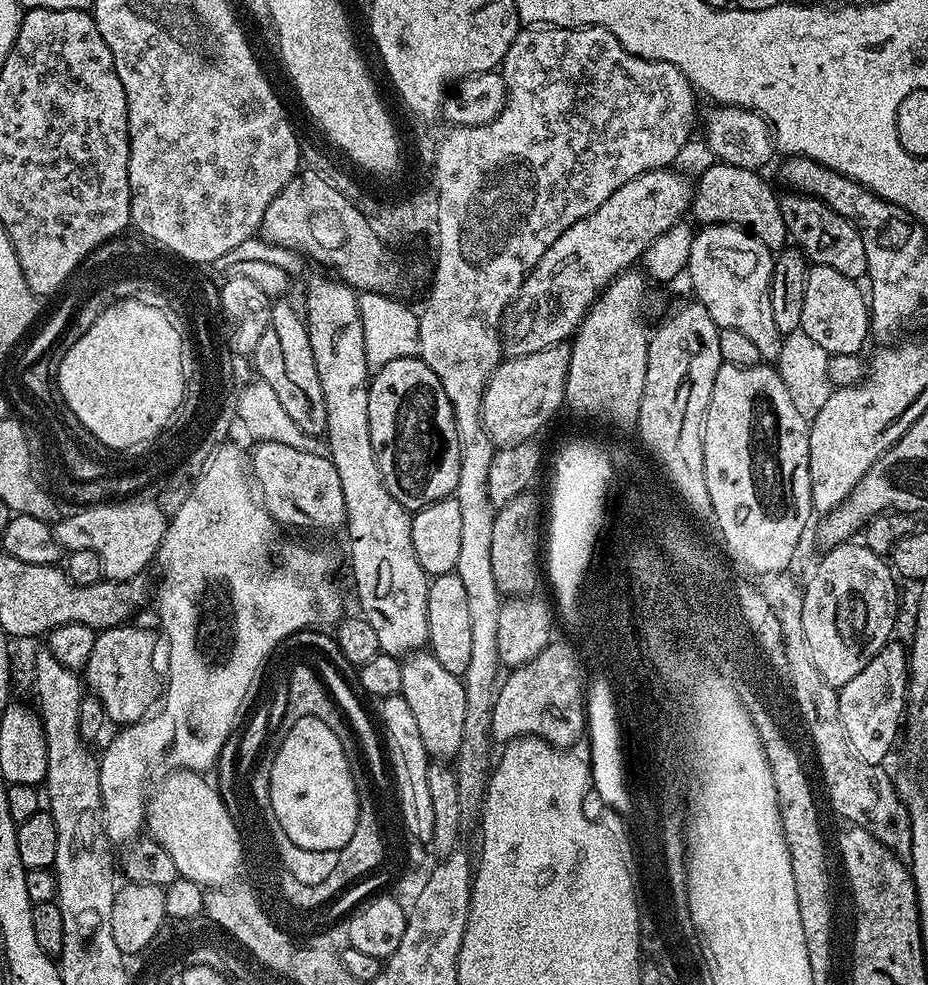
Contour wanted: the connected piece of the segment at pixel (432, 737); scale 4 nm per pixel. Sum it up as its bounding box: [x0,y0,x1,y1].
[398,650,466,761]

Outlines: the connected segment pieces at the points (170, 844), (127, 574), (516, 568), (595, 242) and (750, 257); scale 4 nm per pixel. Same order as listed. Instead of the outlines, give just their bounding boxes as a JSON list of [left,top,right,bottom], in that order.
[[146,770,242,890],[54,498,169,580],[490,494,542,594],[502,168,693,357],[686,224,783,362]]

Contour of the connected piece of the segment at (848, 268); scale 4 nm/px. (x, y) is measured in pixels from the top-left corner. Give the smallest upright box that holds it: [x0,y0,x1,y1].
[780,190,867,282]

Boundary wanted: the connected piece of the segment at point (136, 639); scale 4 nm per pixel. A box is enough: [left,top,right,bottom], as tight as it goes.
[86,623,161,724]

